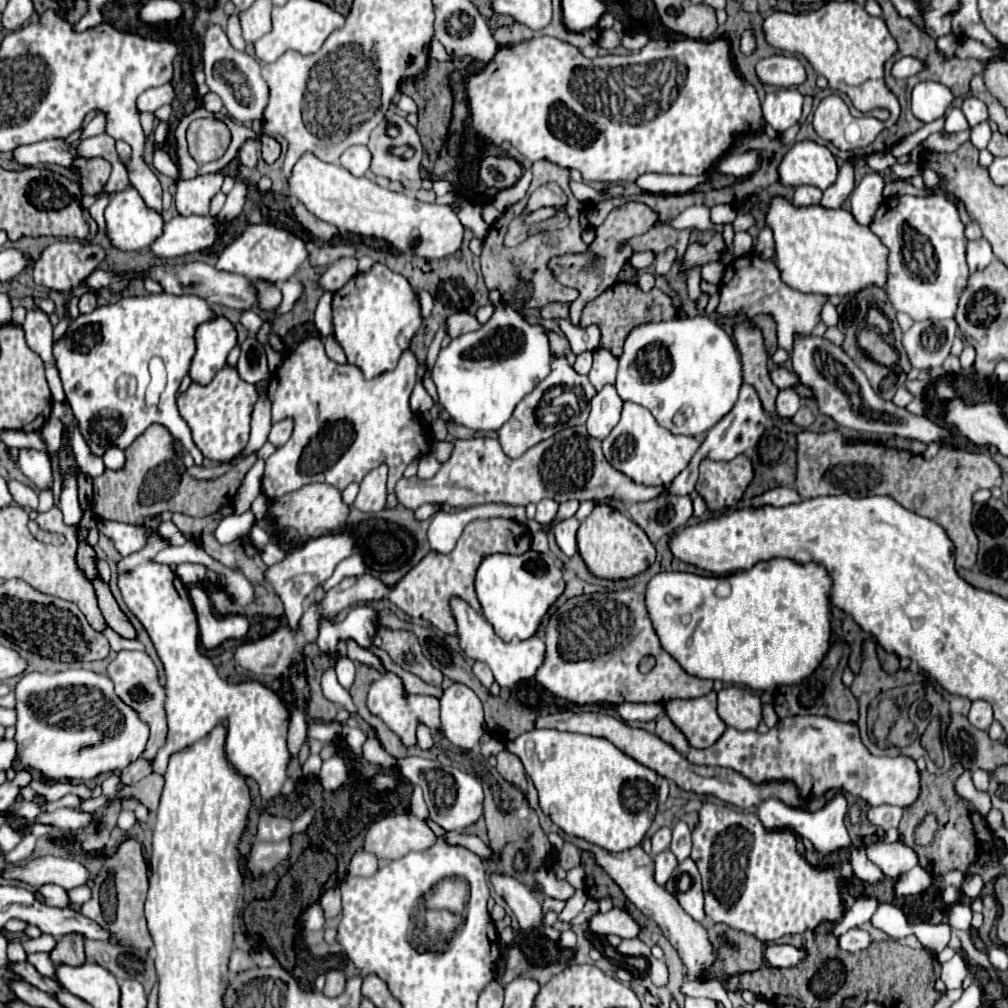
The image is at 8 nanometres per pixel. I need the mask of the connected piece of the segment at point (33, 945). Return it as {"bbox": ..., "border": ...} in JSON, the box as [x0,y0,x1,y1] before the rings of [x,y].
{"bbox":[6,932,56,954],"border":[[[6,932],[6,938],[18,938],[24,942],[24,948],[28,954],[34,954],[34,952],[52,952],[54,946],[56,946],[56,938],[52,938],[50,934],[42,934],[40,938],[28,938],[26,934],[12,934],[12,932]]]}

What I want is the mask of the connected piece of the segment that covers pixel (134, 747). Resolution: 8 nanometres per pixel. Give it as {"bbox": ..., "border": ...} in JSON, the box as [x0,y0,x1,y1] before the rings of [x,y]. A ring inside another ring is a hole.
{"bbox":[16,670,148,784],"border":[[[88,670],[22,674],[16,684],[16,712],[22,766],[40,770],[52,780],[68,778],[90,784],[102,772],[124,770],[140,758],[148,740],[146,724],[114,694],[110,678]]]}

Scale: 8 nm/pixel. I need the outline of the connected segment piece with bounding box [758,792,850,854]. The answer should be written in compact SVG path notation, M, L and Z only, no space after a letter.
M836 792L836 796L832 796L824 804L824 808L820 808L816 812L808 812L808 810L802 810L802 808L790 808L780 800L762 802L762 806L758 806L758 818L768 830L790 828L798 836L808 838L820 854L830 854L838 848L848 848L850 846L850 836L848 836L846 826L844 826L844 816L846 816L846 796L842 792Z

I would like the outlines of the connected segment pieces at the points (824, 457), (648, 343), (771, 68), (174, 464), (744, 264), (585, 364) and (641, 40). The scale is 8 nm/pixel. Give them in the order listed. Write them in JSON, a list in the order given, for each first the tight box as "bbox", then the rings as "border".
[{"bbox":[796,432,1002,568],"border":[[[802,432],[798,434],[798,472],[796,472],[796,490],[802,498],[816,498],[816,496],[832,496],[832,494],[848,494],[852,498],[864,496],[890,496],[910,512],[926,516],[938,522],[950,536],[956,546],[956,568],[972,568],[976,564],[978,552],[978,538],[972,530],[972,496],[980,488],[994,488],[1002,484],[1002,472],[994,464],[988,452],[968,452],[962,448],[942,448],[932,460],[924,460],[920,454],[886,448],[880,444],[846,444],[840,442],[840,432]]]},{"bbox":[618,316,742,436],"border":[[[710,316],[644,322],[628,334],[618,360],[618,396],[648,408],[672,434],[704,436],[732,410],[742,386],[740,354],[732,338]]]},{"bbox":[756,56,806,88],"border":[[[770,56],[764,58],[756,64],[756,72],[758,78],[764,84],[772,84],[772,86],[782,86],[782,88],[790,88],[790,86],[800,86],[806,82],[806,70],[800,64],[800,60],[792,58],[792,56]]]},{"bbox":[92,424,256,526],"border":[[[154,424],[126,448],[124,468],[106,468],[102,476],[92,480],[92,512],[98,520],[114,520],[134,526],[142,526],[146,518],[158,516],[166,510],[206,518],[232,502],[244,474],[254,462],[256,456],[250,454],[246,460],[238,462],[230,472],[226,472],[226,476],[214,482],[194,480],[186,474],[186,466],[174,458],[174,450],[170,450],[170,432],[164,426]]]},{"bbox":[718,254,828,352],"border":[[[746,254],[726,266],[726,272],[720,284],[718,312],[726,316],[726,314],[736,314],[742,310],[742,314],[748,318],[754,318],[760,312],[774,316],[778,326],[778,346],[790,352],[792,334],[796,332],[810,334],[814,326],[820,322],[820,312],[826,302],[828,302],[826,296],[802,294],[798,290],[792,290],[788,284],[784,284],[774,260],[764,260],[756,254]]]},{"bbox":[574,352,592,374],"border":[[[582,352],[582,354],[576,358],[576,362],[574,362],[574,370],[576,370],[578,374],[588,374],[590,368],[592,368],[592,354],[590,354],[590,352]]]},{"bbox":[622,33,649,51],"border":[[[625,33],[622,39],[622,46],[628,51],[640,51],[649,41],[648,34],[640,33],[640,35],[629,35]]]}]

